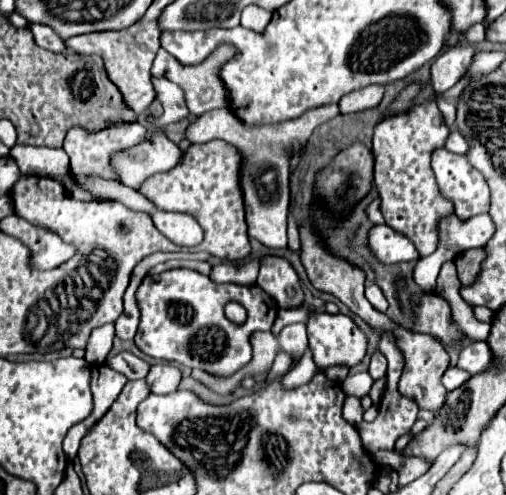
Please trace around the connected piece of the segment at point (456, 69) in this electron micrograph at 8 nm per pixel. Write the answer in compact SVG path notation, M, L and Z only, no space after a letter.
M467 44L467 46L455 46L437 56L431 66L431 88L435 92L437 90L445 92L451 86L455 86L467 74L471 60L477 52L479 50L475 46Z

